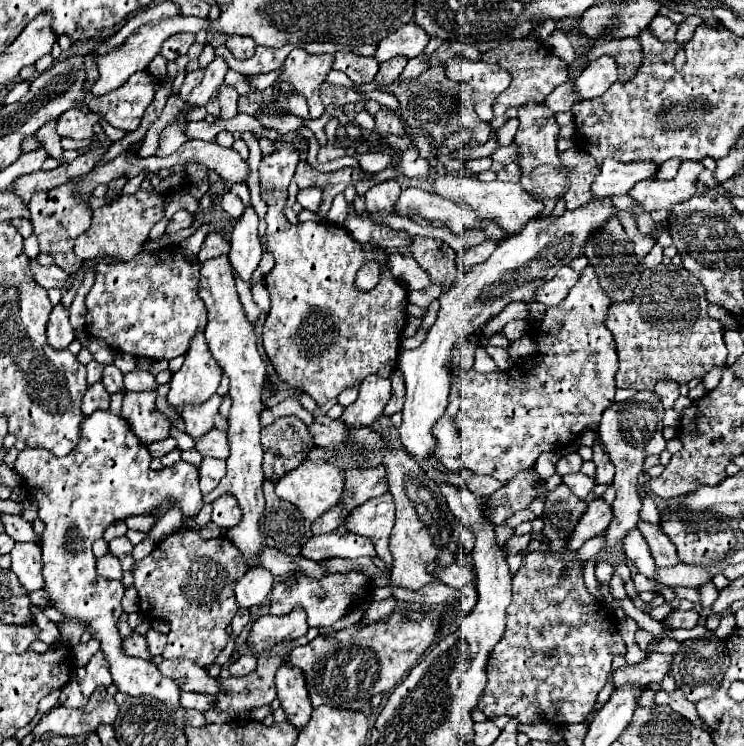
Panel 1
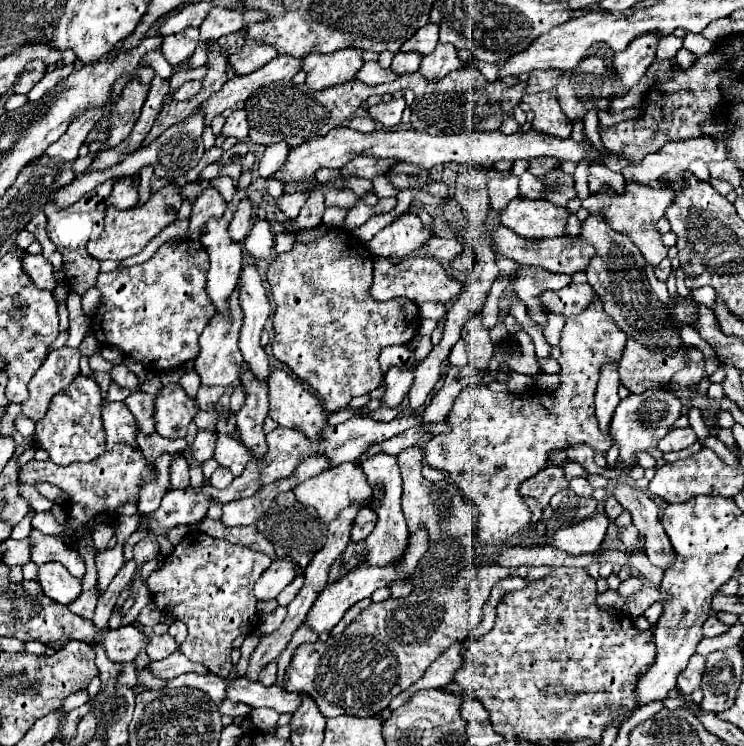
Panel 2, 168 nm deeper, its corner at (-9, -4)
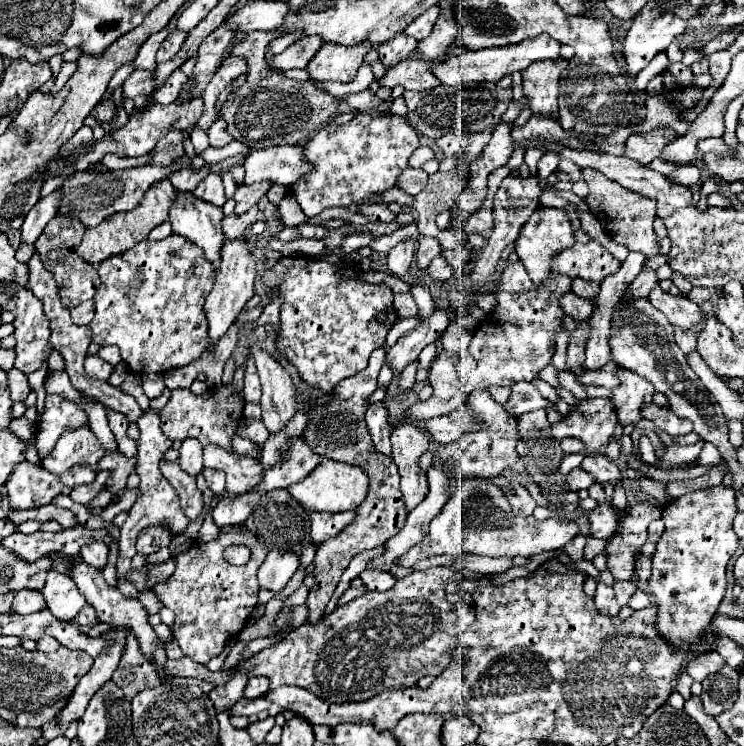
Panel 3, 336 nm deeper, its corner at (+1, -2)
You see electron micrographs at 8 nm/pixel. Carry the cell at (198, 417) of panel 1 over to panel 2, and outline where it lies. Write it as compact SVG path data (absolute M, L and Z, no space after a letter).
M200 429L194 439L194 445L192 445L192 455L200 463L204 463L206 459L210 459L214 455L214 443L216 443L216 433L208 431L208 429Z

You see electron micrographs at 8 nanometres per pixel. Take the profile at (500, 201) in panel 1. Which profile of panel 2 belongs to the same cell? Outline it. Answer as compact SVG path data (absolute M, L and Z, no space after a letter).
M516 197L502 211L498 211L498 219L504 227L526 239L562 237L568 209L556 207L546 199Z

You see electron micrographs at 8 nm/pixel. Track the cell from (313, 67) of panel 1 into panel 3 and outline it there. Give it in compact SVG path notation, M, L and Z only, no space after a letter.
M326 43L326 47L322 47L322 51L318 51L318 55L310 61L308 73L314 81L350 83L370 49L370 43L360 43L354 47Z

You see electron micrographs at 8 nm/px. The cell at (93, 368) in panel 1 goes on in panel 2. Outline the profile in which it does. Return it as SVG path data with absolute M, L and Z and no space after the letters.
M110 381L106 399L108 399L108 401L120 401L120 403L122 403L128 393L132 393L132 391L130 391L130 389L128 389L128 391L126 391L126 389L120 389L120 385L116 385L116 381Z

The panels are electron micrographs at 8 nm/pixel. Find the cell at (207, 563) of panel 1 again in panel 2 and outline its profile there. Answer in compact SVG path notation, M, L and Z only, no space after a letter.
M192 531L190 537L182 539L164 565L146 579L154 605L188 625L188 637L180 645L180 653L190 661L206 665L214 675L228 677L232 671L230 651L234 637L250 635L258 627L252 587L270 563L270 557L264 553L210 537L202 531Z

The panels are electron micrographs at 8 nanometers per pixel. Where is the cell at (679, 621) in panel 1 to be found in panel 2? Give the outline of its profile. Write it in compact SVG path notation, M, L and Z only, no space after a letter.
M710 615L702 625L702 635L704 637L716 637L716 635L722 635L726 631L728 631L728 627L724 623L720 623L714 615Z

